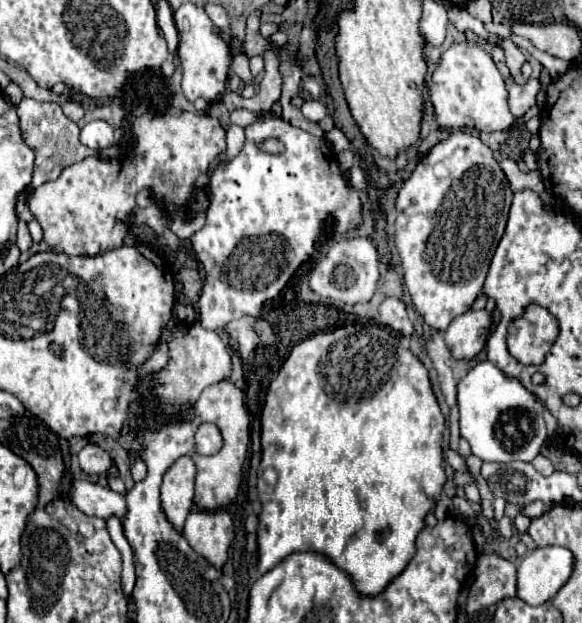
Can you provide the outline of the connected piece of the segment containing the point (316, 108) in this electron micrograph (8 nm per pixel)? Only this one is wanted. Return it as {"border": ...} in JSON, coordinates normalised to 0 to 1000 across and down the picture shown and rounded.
{"border":[[[527,161],[527,164],[517,170],[517,180],[521,180],[521,186],[524,186],[527,193],[538,193],[538,196],[548,196],[548,193],[555,193],[558,186],[565,186],[562,170],[558,170],[555,164],[548,164],[548,161]]]}

